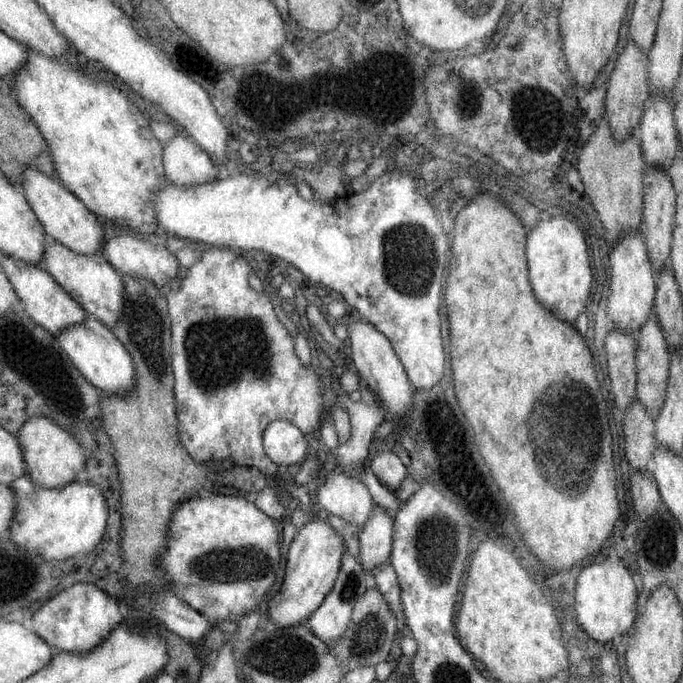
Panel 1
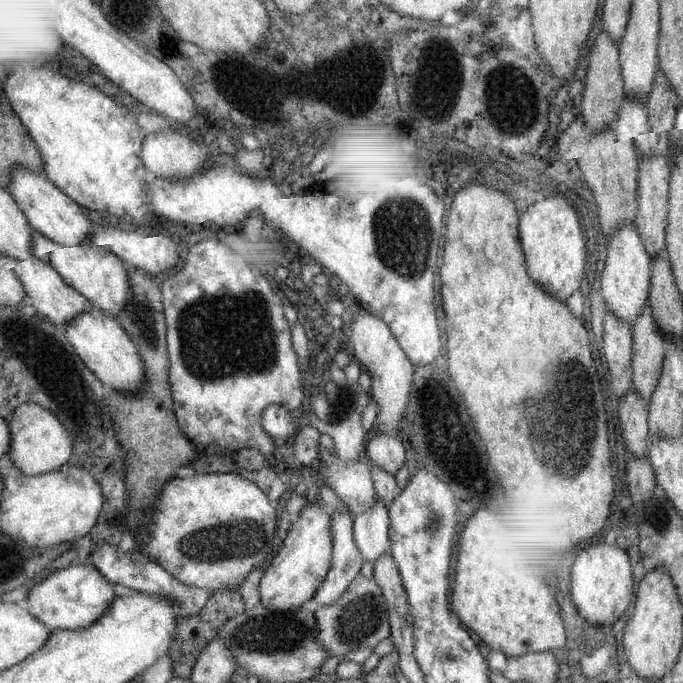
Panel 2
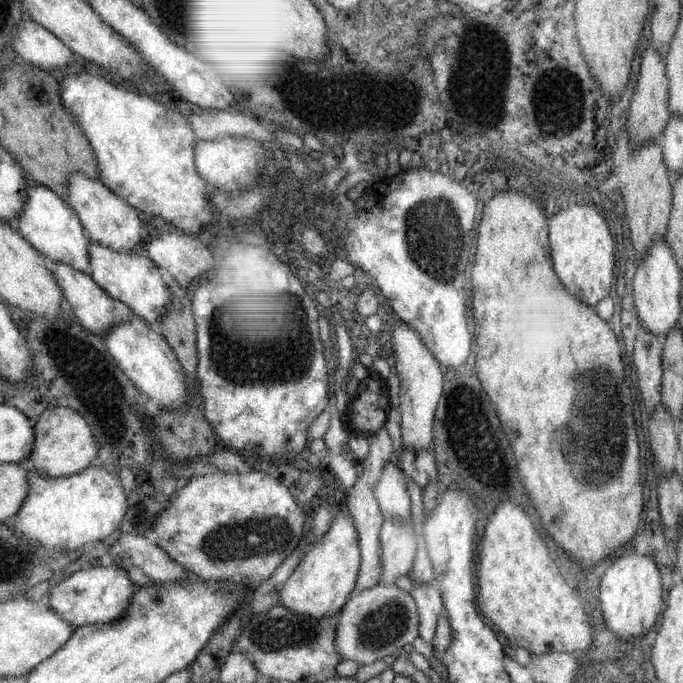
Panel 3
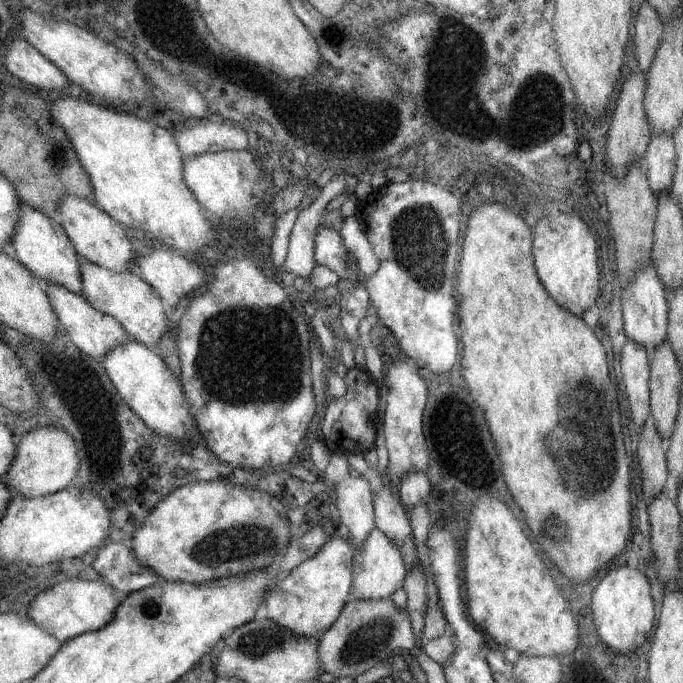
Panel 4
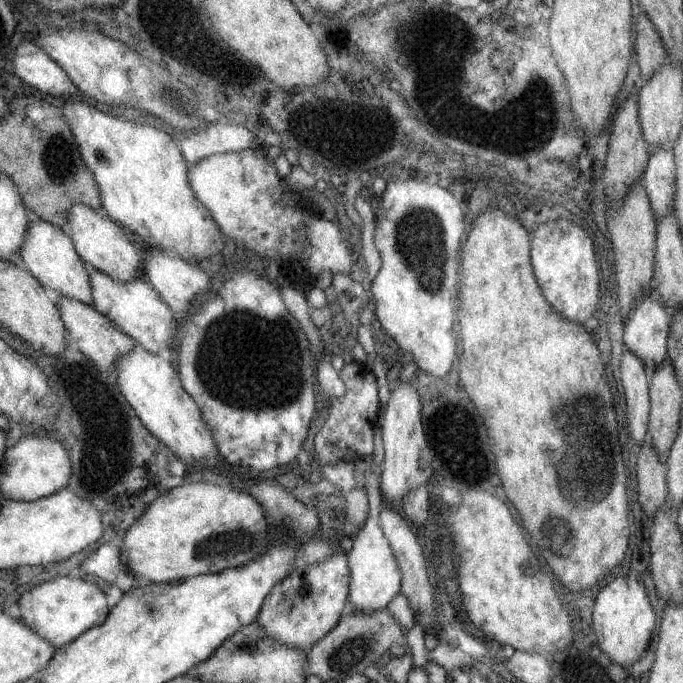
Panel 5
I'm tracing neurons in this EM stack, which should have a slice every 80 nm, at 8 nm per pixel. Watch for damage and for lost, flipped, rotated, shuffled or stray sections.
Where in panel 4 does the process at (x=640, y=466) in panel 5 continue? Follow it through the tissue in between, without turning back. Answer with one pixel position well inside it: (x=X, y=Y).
(x=652, y=459)

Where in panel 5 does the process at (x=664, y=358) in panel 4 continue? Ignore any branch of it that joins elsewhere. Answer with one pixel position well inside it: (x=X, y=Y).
(x=666, y=399)

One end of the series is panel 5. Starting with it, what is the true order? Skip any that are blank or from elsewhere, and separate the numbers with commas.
5, 4, 3, 2, 1

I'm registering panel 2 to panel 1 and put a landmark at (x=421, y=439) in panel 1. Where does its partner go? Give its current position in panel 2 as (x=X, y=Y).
(x=417, y=415)

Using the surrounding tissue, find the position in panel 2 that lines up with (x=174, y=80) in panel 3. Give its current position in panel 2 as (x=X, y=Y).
(x=126, y=83)

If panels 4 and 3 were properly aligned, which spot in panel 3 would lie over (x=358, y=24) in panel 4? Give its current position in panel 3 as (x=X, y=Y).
(x=377, y=16)

